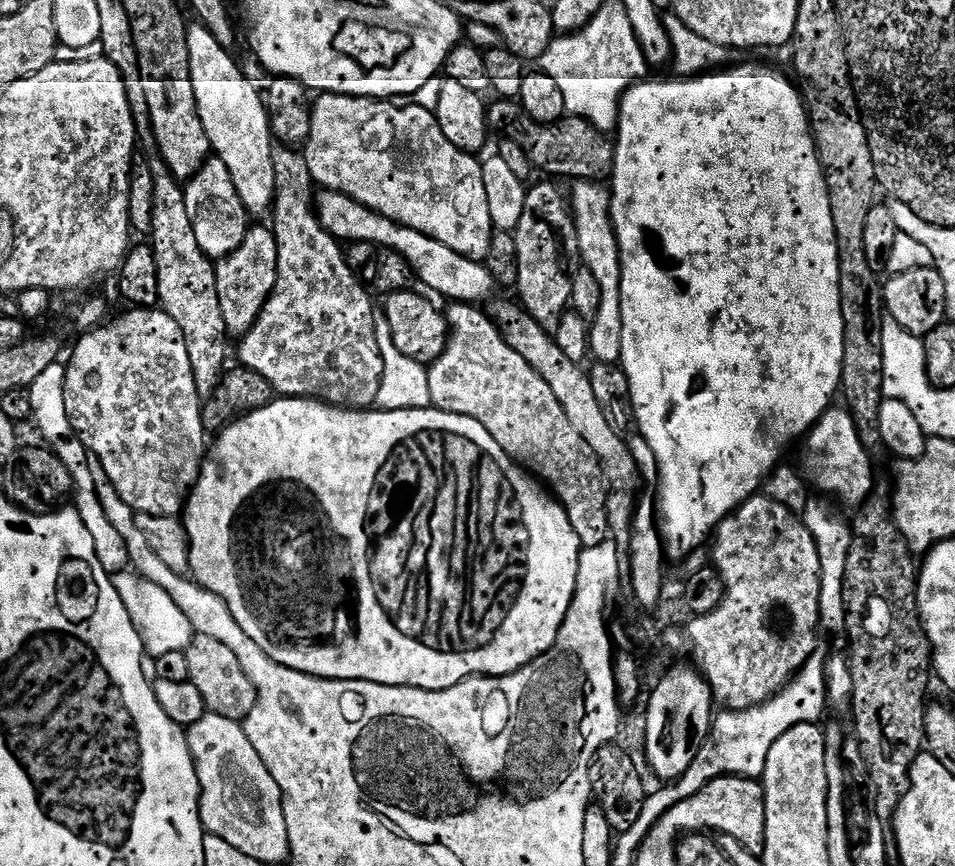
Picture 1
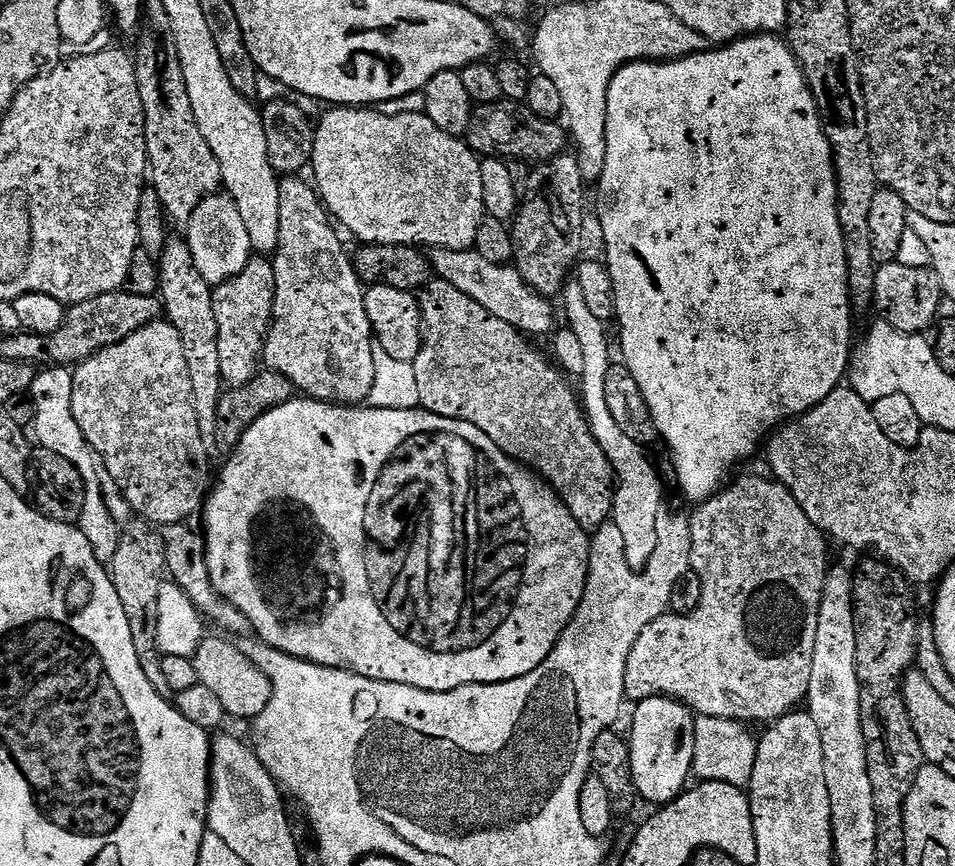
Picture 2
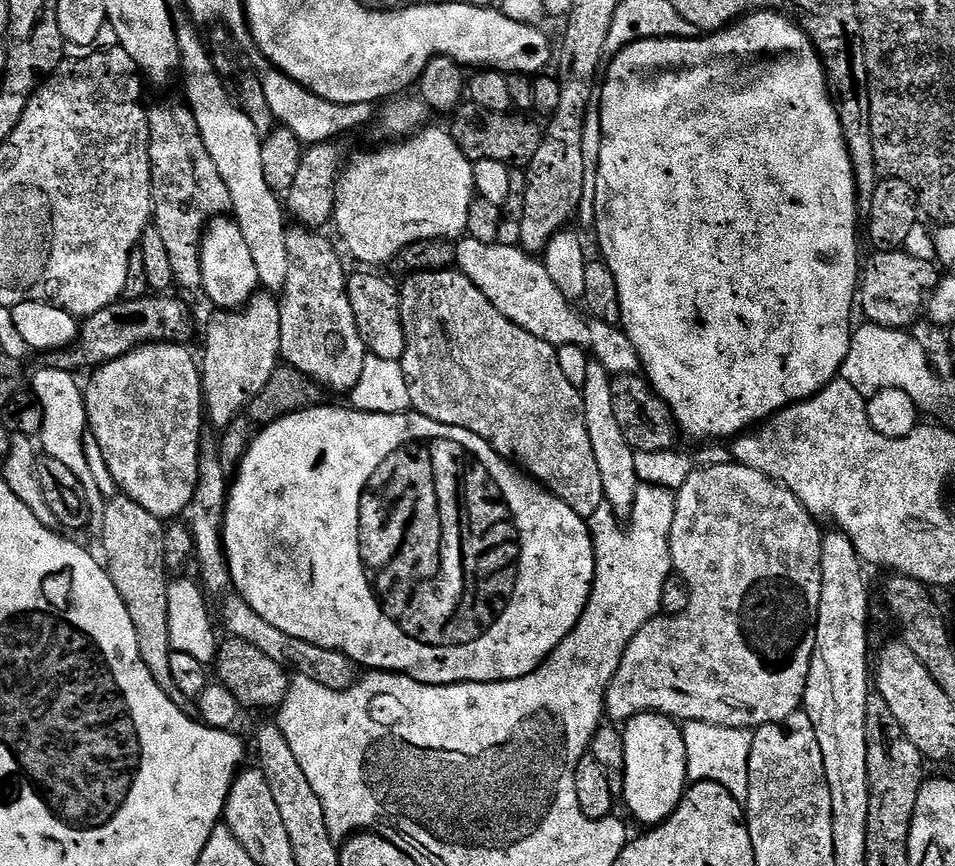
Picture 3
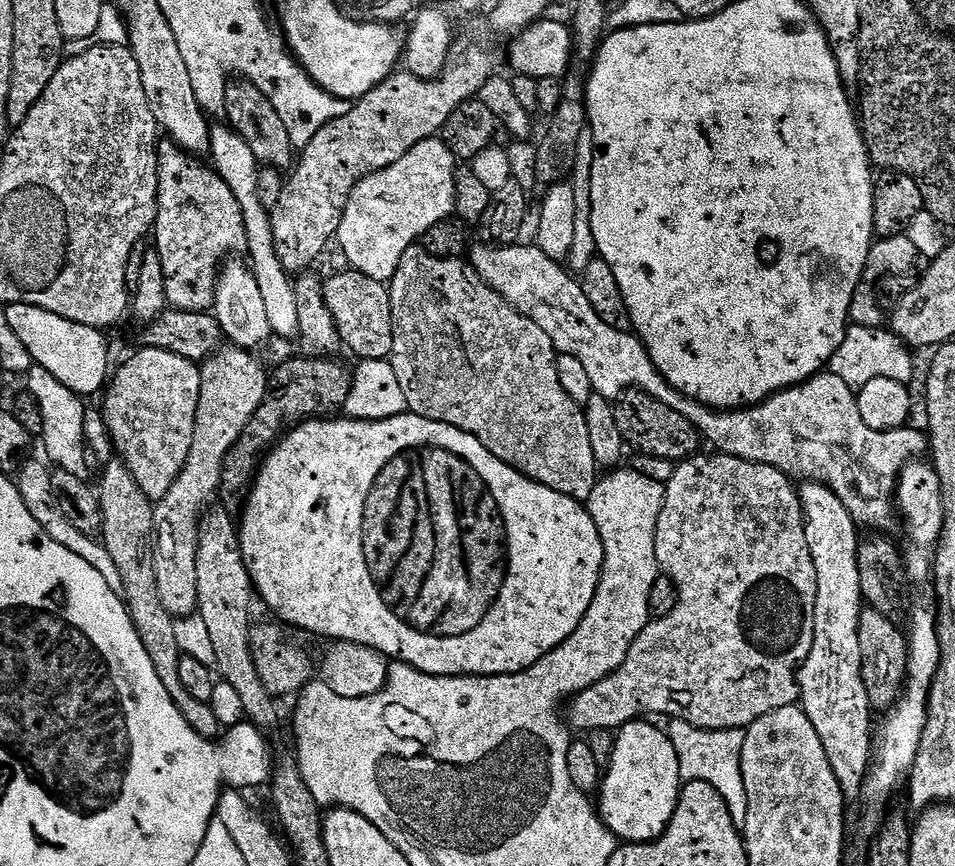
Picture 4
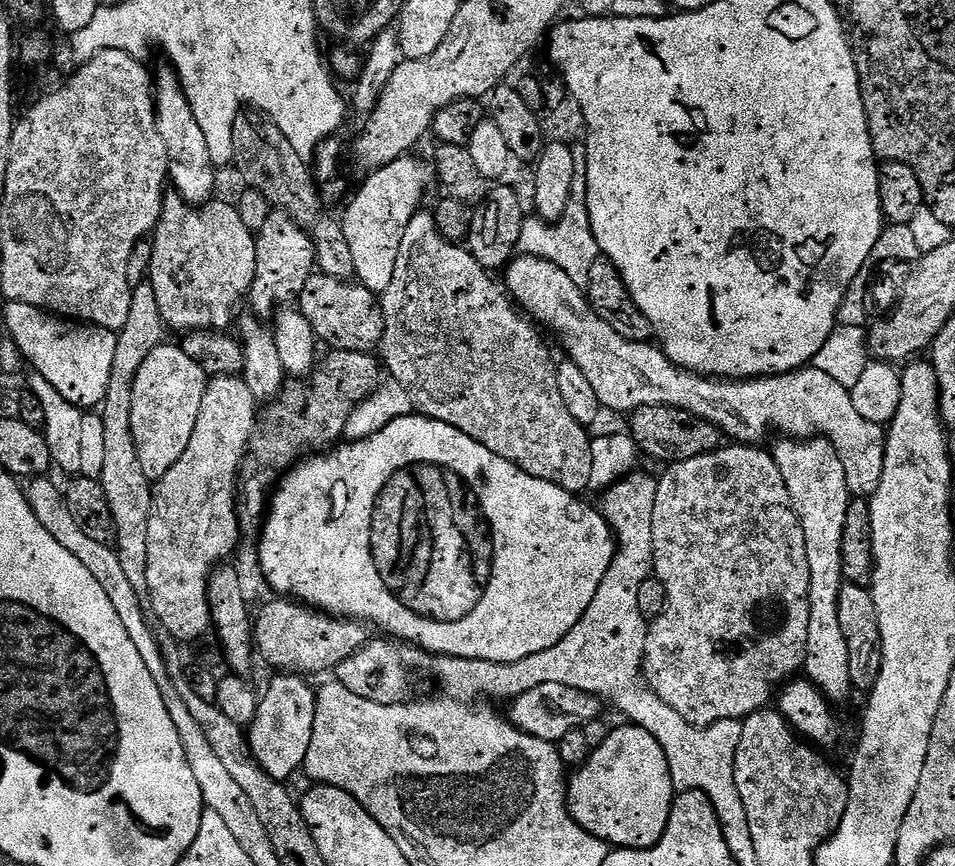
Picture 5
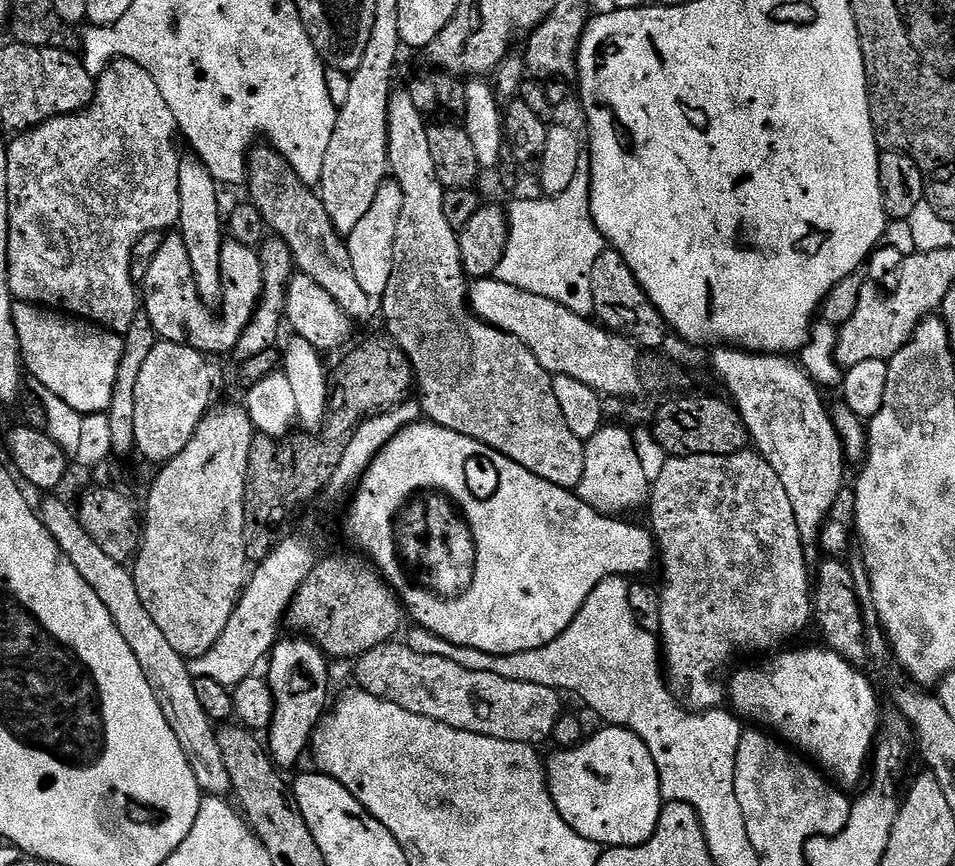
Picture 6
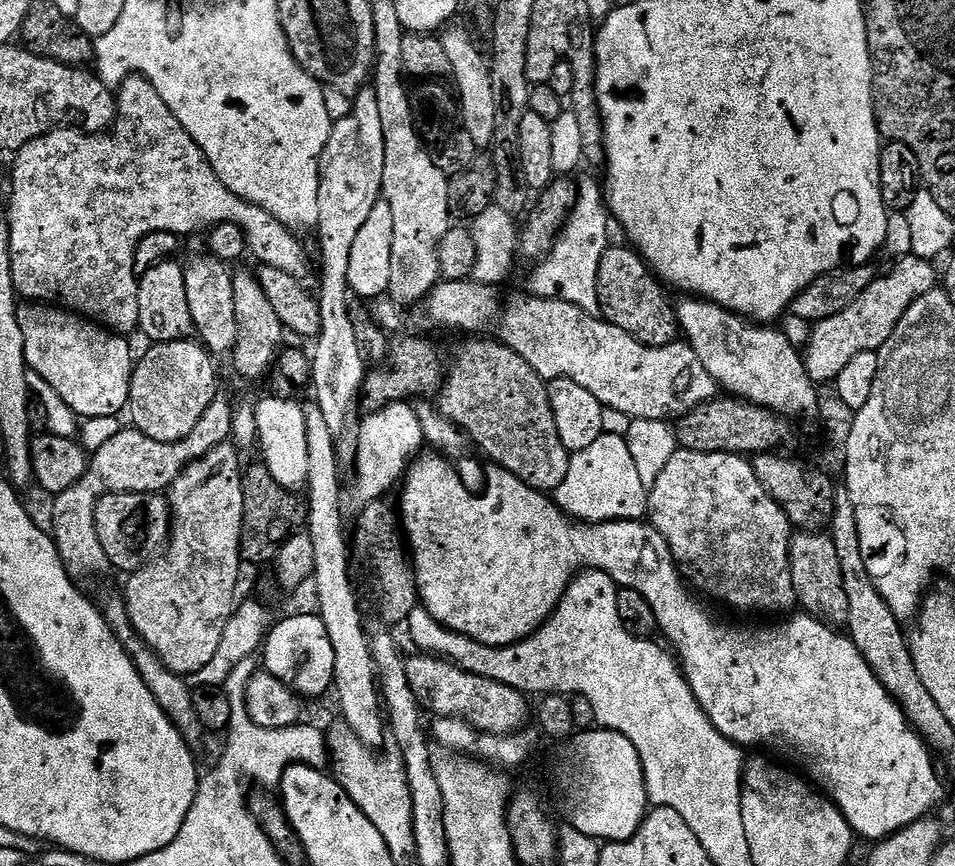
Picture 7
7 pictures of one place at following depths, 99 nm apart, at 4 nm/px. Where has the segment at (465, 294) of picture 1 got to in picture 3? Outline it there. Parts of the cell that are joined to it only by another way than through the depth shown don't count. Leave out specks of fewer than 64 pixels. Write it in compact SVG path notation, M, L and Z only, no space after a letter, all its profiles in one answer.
M469 235L455 241L455 267L463 276L470 278L470 282L474 282L474 286L478 286L486 298L490 298L498 314L506 314L514 326L522 326L522 330L534 334L534 338L542 338L542 342L557 346L576 344L582 349L591 350L595 363L601 364L612 376L630 376L641 371L638 354L623 328L593 322L562 294L562 290L558 290L558 286L554 286L543 262L519 246L511 248L504 243L478 242Z

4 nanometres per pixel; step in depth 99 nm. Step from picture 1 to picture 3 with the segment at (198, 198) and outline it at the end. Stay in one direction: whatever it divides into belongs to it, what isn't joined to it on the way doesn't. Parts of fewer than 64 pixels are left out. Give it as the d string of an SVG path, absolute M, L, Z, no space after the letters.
M231 215L215 216L204 229L204 241L200 244L202 258L202 292L208 295L208 300L220 310L239 310L248 303L248 299L256 295L260 288L258 270L254 266L254 257L246 246L246 238L242 238L242 230L236 225Z

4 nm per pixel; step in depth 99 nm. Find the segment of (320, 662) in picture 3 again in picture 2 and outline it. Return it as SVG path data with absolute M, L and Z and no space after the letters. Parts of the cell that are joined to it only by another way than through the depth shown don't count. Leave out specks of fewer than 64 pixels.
M191 523L183 524L165 524L163 525L160 537L164 543L166 550L166 562L168 563L167 575L182 590L186 590L186 594L190 598L190 602L194 602L194 606L200 611L201 615L209 621L212 620L218 624L225 633L231 634L236 638L244 638L252 632L250 626L250 618L246 618L246 614L242 614L242 610L238 610L238 606L231 604L225 596L219 596L216 587L210 576L210 566L208 565L208 551L206 550L206 542L204 541L203 531L192 529Z

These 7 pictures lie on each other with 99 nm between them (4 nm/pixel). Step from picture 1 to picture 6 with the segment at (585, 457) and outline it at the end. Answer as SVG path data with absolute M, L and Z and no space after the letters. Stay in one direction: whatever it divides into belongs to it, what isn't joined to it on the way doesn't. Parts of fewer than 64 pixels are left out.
M396 90L392 93L392 100L388 103L388 167L391 179L402 190L402 214L398 218L398 230L394 234L394 262L392 263L392 273L390 274L390 286L386 286L382 303L384 303L384 324L388 327L387 335L393 344L406 354L406 358L412 364L412 375L415 387L420 388L418 403L420 411L431 423L442 426L446 430L454 430L466 438L474 438L490 450L498 450L498 454L506 454L510 462L518 462L530 474L538 478L546 478L546 482L554 482L554 486L562 486L569 490L576 490L579 486L579 479L582 478L585 441L578 438L578 434L570 431L570 426L566 426L566 418L562 415L562 406L558 406L558 398L554 398L554 386L552 385L552 373L534 358L534 354L518 338L498 330L493 324L488 324L480 319L472 311L468 302L468 289L470 287L469 277L464 274L464 267L460 261L460 238L457 229L446 222L446 214L442 210L445 189L442 182L438 182L438 173L434 170L434 157L430 155L430 138L428 137L428 124L425 117L414 106L410 94L406 90Z

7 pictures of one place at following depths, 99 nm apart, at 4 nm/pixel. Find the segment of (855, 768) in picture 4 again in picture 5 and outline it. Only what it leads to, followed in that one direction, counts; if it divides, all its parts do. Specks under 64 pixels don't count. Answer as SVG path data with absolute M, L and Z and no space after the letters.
M791 438L777 439L777 444L770 448L774 462L778 466L778 470L782 470L782 479L786 481L786 490L790 490L790 498L792 499L792 508L798 514L798 522L802 526L802 538L806 538L806 562L810 562L810 635L806 638L806 658L804 659L803 675L811 680L829 701L844 700L848 696L848 691L852 688L852 672L854 673L854 662L848 653L846 646L846 636L842 634L842 625L838 622L838 594L844 587L846 581L842 574L842 530L846 530L846 514L848 513L848 505L850 503L850 493L848 491L848 483L846 482L846 466L842 466L842 458L838 454L838 450L828 440L823 438L813 438L810 440L794 440Z

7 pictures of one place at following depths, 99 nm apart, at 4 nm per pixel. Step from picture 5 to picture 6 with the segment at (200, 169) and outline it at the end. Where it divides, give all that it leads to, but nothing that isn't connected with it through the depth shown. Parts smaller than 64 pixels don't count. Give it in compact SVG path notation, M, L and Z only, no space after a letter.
M188 154L183 157L178 166L178 198L180 199L180 222L178 234L186 242L186 254L190 254L190 266L194 270L194 282L198 286L200 301L209 310L215 309L223 301L224 283L222 282L222 246L226 239L226 228L222 223L222 212L220 216L220 200L216 197L218 185L216 180L206 170L206 166L195 155Z

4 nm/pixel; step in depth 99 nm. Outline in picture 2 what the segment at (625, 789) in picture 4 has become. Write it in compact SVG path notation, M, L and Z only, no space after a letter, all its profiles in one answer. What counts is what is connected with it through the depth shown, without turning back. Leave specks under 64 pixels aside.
M655 696L639 701L632 716L632 736L628 740L632 777L641 801L663 806L685 791L692 776L694 758L694 726L692 709L671 696Z

